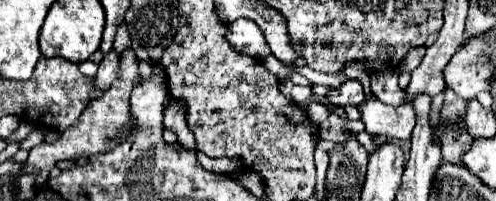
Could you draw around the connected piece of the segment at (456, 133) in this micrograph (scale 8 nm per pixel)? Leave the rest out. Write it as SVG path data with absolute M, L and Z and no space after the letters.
M447 89L445 103L441 107L441 125L435 129L435 137L441 143L443 161L449 161L453 165L463 165L459 159L463 157L463 151L471 147L473 137L463 127L463 115L467 113L467 103L459 99L451 89Z

